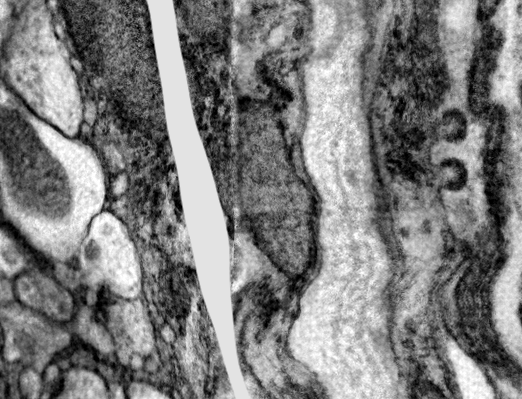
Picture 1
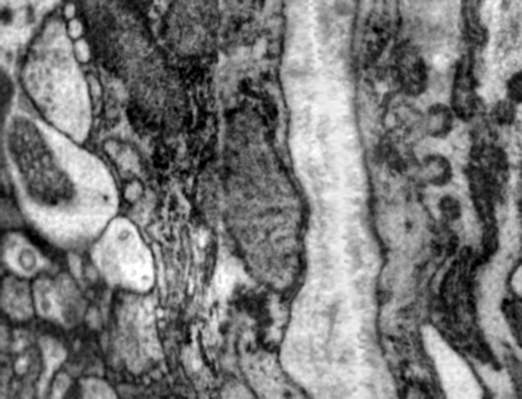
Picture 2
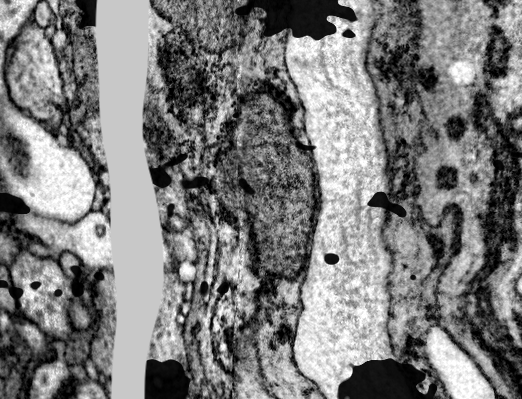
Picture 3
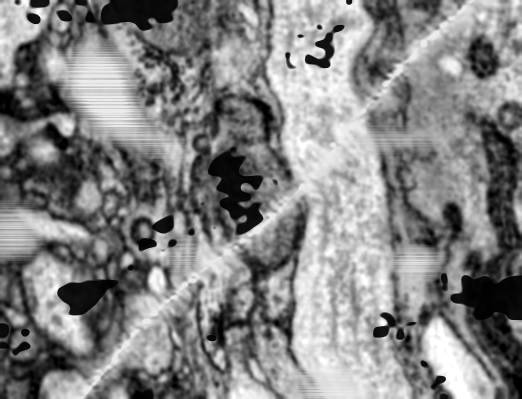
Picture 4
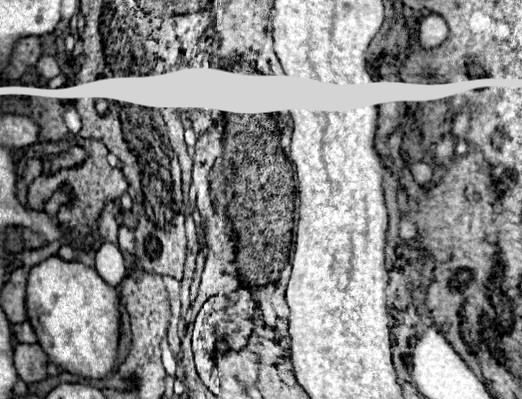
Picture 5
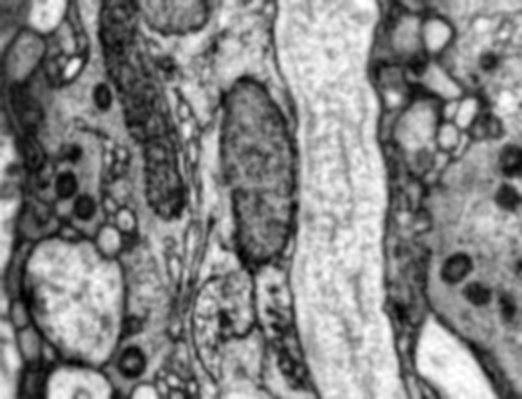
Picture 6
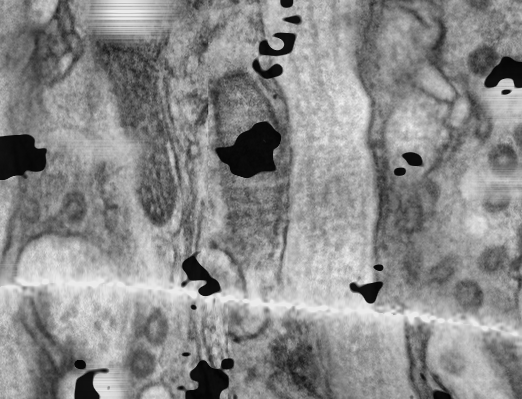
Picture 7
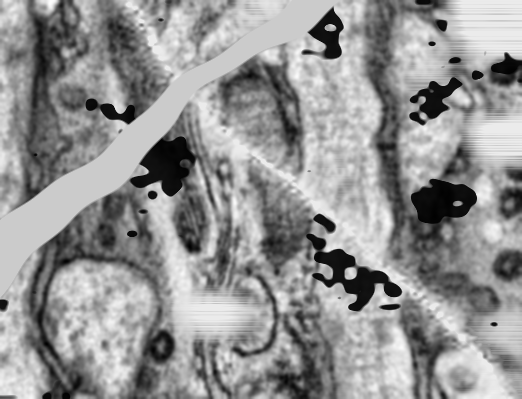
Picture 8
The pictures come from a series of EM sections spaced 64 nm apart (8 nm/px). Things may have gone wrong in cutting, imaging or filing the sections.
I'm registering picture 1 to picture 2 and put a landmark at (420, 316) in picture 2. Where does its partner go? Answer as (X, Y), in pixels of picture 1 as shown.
(434, 322)

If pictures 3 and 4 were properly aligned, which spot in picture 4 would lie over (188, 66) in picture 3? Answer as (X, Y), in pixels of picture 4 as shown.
(156, 74)

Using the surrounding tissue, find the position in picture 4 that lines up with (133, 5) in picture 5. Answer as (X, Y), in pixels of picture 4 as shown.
(127, 28)

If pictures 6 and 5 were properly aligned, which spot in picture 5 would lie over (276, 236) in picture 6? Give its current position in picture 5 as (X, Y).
(277, 251)

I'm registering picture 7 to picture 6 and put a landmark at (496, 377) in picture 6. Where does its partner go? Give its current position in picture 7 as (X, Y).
(506, 377)

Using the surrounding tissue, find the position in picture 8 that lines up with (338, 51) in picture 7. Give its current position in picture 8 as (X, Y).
(355, 59)

